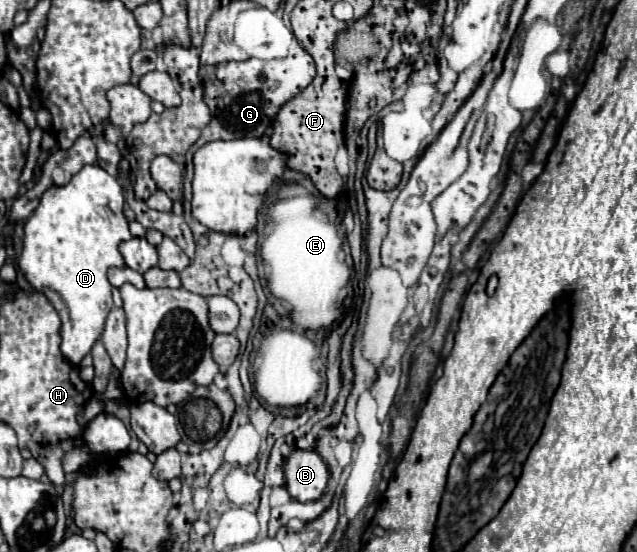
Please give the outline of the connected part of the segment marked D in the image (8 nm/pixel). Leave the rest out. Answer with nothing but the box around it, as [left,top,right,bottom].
[19,165,131,365]

